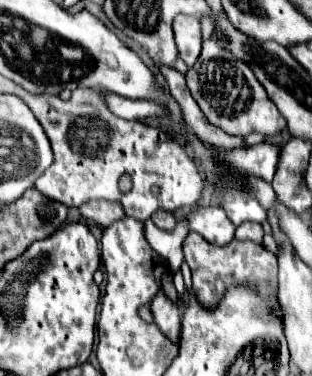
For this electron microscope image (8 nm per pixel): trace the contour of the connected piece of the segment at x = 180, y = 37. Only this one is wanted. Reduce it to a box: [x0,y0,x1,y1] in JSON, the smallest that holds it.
[173,16,201,68]

